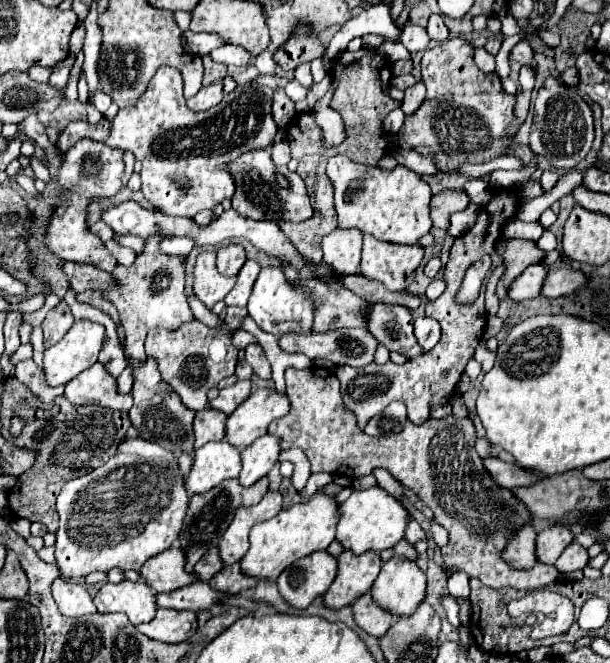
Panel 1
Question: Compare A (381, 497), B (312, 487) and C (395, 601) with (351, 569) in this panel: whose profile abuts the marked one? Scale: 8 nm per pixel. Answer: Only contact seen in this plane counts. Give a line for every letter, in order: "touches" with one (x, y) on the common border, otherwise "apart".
A: touches (361, 553)
B: apart
C: touches (377, 576)

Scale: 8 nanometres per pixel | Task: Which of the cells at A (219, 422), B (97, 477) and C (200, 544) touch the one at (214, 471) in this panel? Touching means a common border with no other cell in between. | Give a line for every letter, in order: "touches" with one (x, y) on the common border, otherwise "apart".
A: touches (209, 442)
B: touches (184, 487)
C: touches (213, 487)

